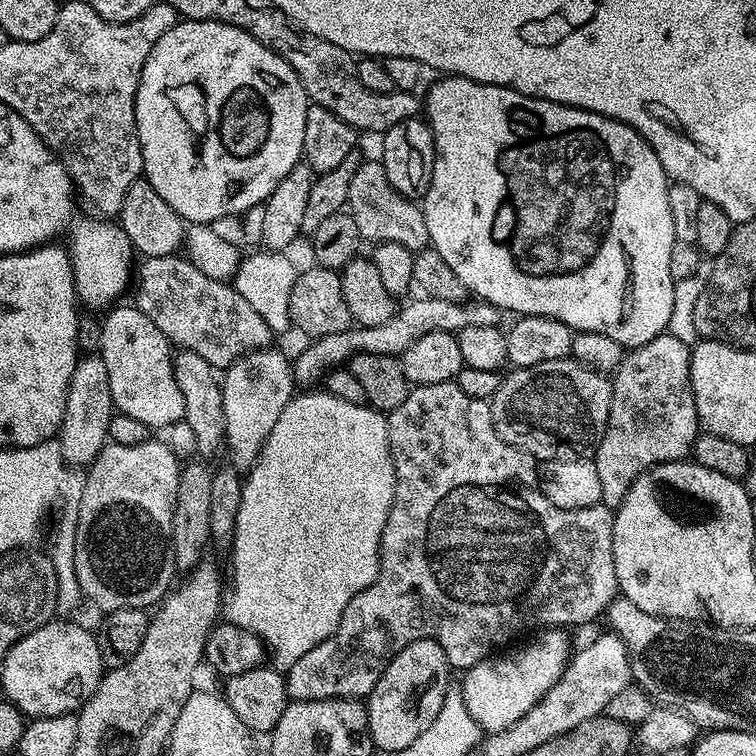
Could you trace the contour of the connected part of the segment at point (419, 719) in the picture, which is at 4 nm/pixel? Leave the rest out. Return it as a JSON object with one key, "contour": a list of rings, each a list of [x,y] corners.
{"contour":[[[419,640],[398,650],[396,657],[386,666],[382,678],[378,678],[374,690],[366,697],[366,736],[371,747],[381,748],[381,753],[387,754],[390,750],[406,750],[410,742],[415,742],[418,734],[422,734],[422,730],[438,718],[438,710],[442,710],[446,694],[450,691],[448,672],[450,665],[438,642]]]}

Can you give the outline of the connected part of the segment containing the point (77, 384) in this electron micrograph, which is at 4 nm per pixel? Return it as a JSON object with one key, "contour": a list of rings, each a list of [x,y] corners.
{"contour":[[[84,354],[77,359],[74,374],[66,394],[66,414],[58,433],[58,443],[69,465],[87,466],[109,443],[108,427],[114,415],[110,394],[110,374],[106,374],[106,362],[99,354]]]}

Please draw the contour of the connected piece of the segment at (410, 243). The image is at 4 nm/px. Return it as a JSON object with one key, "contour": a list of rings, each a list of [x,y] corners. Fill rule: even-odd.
{"contour":[[[365,159],[358,166],[358,170],[354,170],[346,208],[351,212],[354,223],[358,225],[361,241],[372,240],[373,245],[382,242],[398,242],[398,246],[406,246],[406,250],[414,254],[429,247],[423,207],[417,201],[398,194],[398,190],[390,186],[390,178],[386,178],[386,170],[379,159]]]}

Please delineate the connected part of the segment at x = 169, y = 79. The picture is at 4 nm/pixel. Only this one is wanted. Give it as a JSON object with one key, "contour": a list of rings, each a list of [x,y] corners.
{"contour":[[[181,19],[173,28],[166,30],[166,34],[162,34],[162,38],[158,38],[158,42],[154,42],[154,50],[150,50],[150,54],[142,66],[142,74],[138,82],[138,90],[136,91],[136,125],[138,126],[138,138],[140,139],[140,149],[142,150],[142,162],[144,163],[143,179],[148,180],[150,186],[154,186],[154,190],[158,190],[160,197],[189,225],[204,224],[212,226],[216,224],[215,220],[224,220],[227,216],[239,217],[244,212],[250,210],[252,206],[263,204],[269,194],[274,190],[274,186],[278,186],[278,182],[282,182],[282,178],[286,178],[286,174],[290,174],[290,170],[294,170],[294,166],[301,163],[304,155],[304,135],[306,134],[306,110],[308,109],[309,103],[310,101],[304,89],[304,83],[298,78],[298,74],[294,74],[292,67],[278,54],[274,54],[266,46],[262,46],[262,42],[258,42],[253,36],[246,34],[246,30],[242,30],[238,26],[223,24],[217,20]]]}

